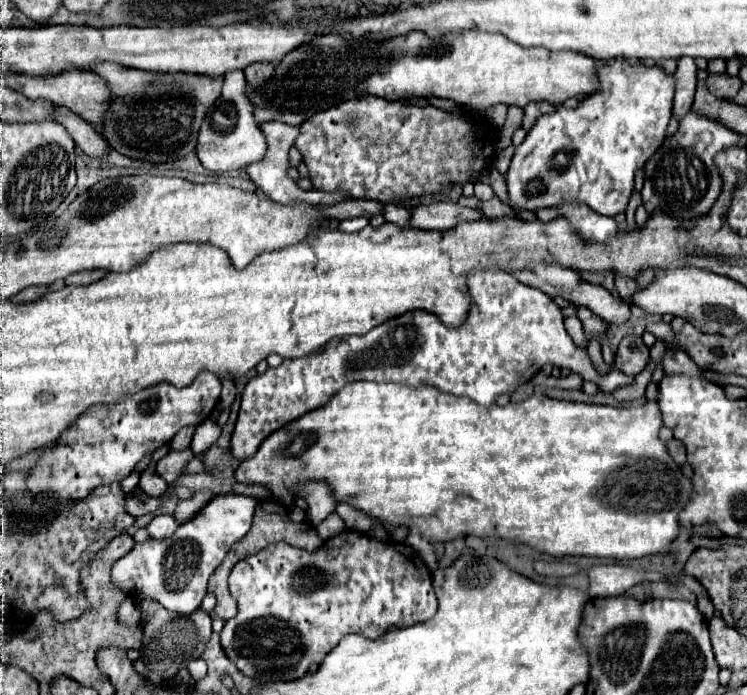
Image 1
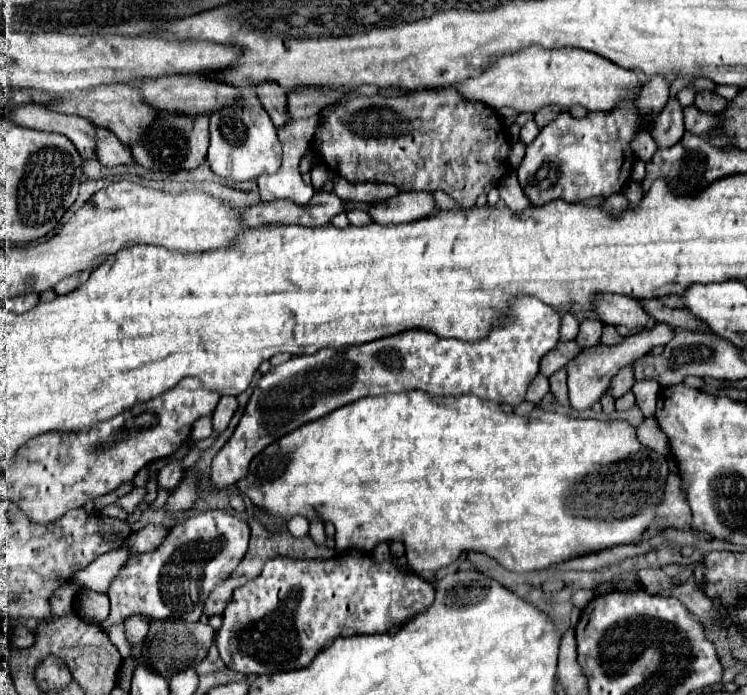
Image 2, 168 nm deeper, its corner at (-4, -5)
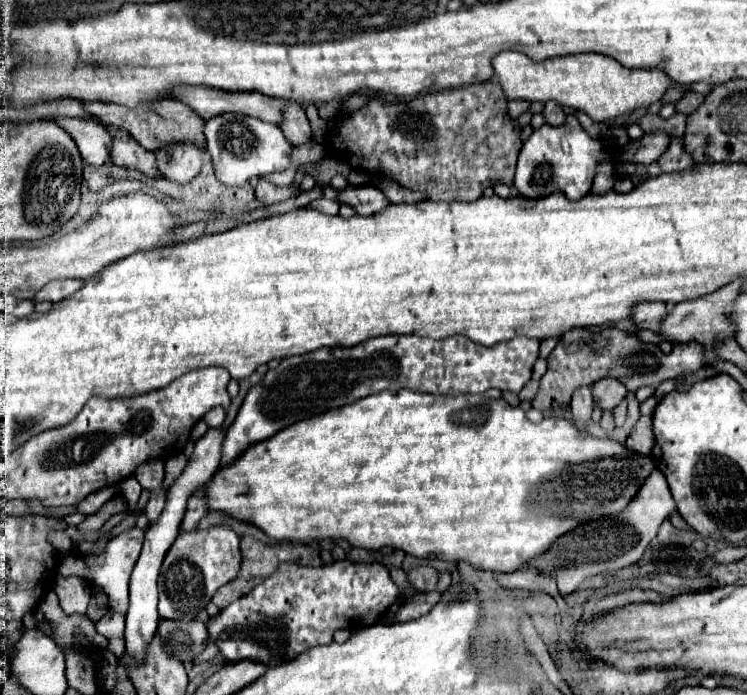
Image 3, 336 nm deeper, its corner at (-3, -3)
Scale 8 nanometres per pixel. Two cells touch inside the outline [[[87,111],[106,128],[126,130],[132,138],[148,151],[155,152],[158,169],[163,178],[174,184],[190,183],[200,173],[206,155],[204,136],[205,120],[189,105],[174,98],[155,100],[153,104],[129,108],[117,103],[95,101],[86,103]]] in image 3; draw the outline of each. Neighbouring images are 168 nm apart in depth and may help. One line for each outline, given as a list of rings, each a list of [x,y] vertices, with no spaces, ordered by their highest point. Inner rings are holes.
[[[174,98],[155,100],[153,104],[129,108],[117,103],[95,101],[86,103],[87,111],[96,117],[106,128],[126,130],[132,138],[148,151],[155,152],[173,143],[187,143],[205,149],[207,142],[204,136],[205,120],[193,111],[189,105]]]
[[[173,143],[155,151],[158,169],[163,178],[174,184],[190,183],[200,173],[206,150],[187,143]]]

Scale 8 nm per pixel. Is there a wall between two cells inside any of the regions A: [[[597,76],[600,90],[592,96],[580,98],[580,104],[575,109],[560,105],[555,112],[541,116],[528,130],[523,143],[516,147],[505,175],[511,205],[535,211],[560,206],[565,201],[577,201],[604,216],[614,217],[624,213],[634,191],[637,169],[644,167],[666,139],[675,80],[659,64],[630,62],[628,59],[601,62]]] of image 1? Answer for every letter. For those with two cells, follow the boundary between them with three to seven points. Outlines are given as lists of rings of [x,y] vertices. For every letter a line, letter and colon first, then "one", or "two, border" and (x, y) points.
A: one

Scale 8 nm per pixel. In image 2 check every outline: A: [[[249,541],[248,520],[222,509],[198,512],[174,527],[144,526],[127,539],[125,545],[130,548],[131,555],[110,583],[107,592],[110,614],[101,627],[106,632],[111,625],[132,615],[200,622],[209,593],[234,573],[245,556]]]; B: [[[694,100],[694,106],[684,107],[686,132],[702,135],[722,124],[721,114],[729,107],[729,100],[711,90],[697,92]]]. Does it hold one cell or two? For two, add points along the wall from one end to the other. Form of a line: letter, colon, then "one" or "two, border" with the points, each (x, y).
A: two, border (171, 527), (168, 535), (154, 549), (131, 555)
B: two, border (694, 106), (707, 112), (720, 115)

